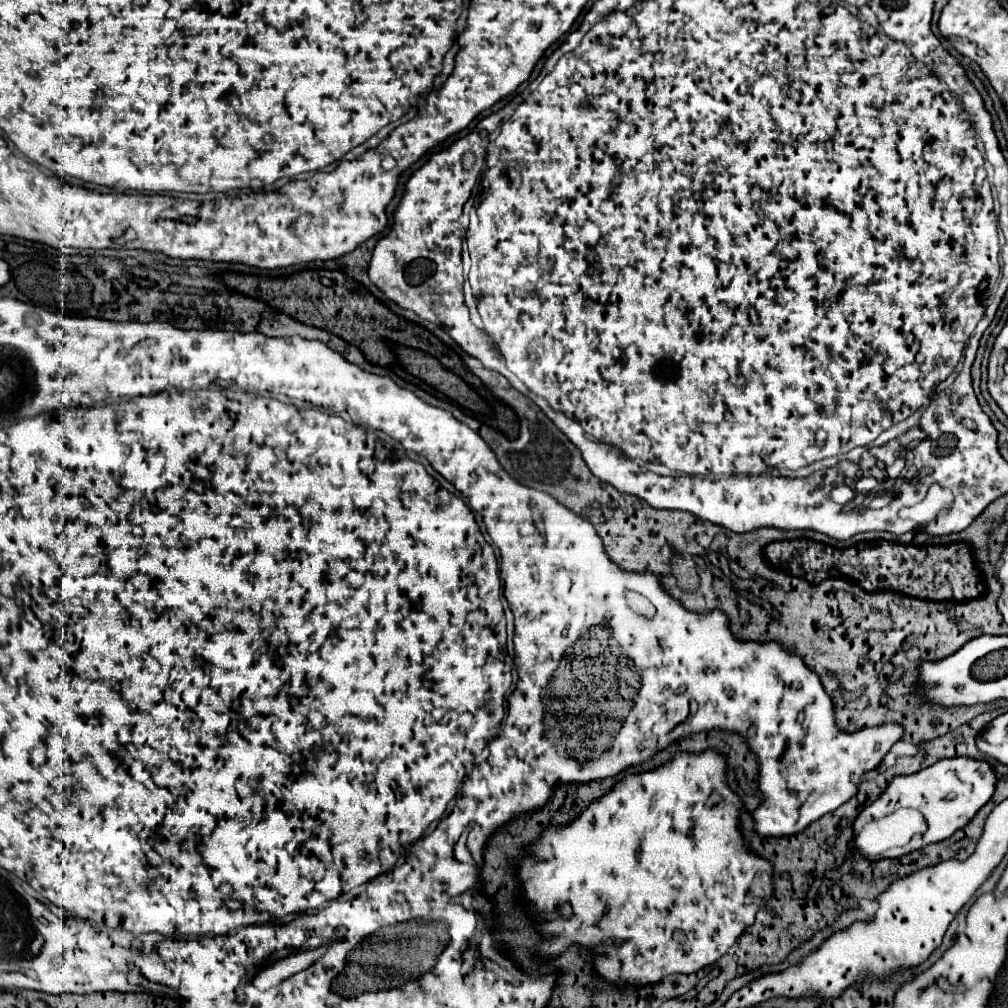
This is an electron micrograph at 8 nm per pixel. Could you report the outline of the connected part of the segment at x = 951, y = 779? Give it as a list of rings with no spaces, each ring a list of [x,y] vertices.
[[[953,757],[943,759],[923,771],[917,771],[913,775],[899,775],[891,781],[891,785],[883,791],[883,795],[875,801],[875,815],[887,815],[901,807],[913,807],[921,811],[929,823],[927,833],[913,845],[913,849],[919,849],[919,845],[929,845],[943,841],[951,837],[955,831],[965,827],[975,813],[991,799],[995,789],[995,773],[985,761],[975,761],[969,757]]]

